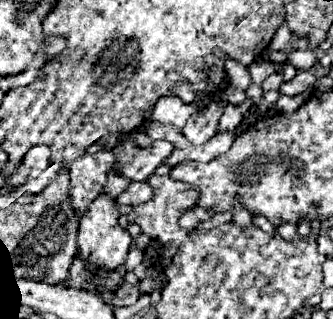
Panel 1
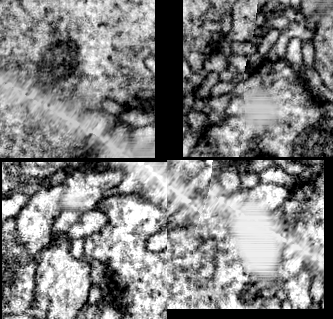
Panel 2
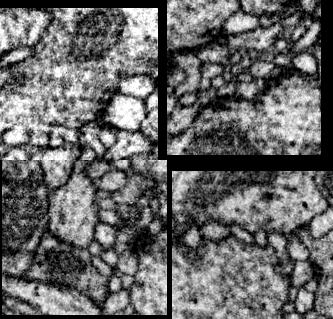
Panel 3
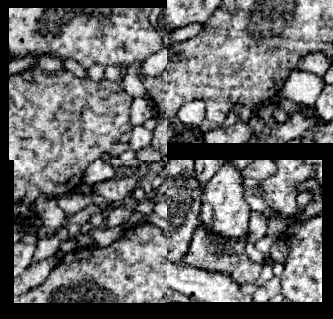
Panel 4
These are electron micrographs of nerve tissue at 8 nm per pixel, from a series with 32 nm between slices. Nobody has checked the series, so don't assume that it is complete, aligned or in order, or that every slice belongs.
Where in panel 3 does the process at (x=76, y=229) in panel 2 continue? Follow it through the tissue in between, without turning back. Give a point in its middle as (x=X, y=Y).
(x=115, y=179)

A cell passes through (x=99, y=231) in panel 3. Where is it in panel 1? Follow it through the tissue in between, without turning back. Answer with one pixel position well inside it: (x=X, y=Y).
(x=136, y=255)

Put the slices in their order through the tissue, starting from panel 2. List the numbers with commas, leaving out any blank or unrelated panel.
2, 1, 4, 3

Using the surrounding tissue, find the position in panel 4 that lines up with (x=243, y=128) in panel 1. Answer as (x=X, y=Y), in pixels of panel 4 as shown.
(x=56, y=263)

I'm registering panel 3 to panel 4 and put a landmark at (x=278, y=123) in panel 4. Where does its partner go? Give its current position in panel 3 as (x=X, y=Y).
(x=102, y=147)

